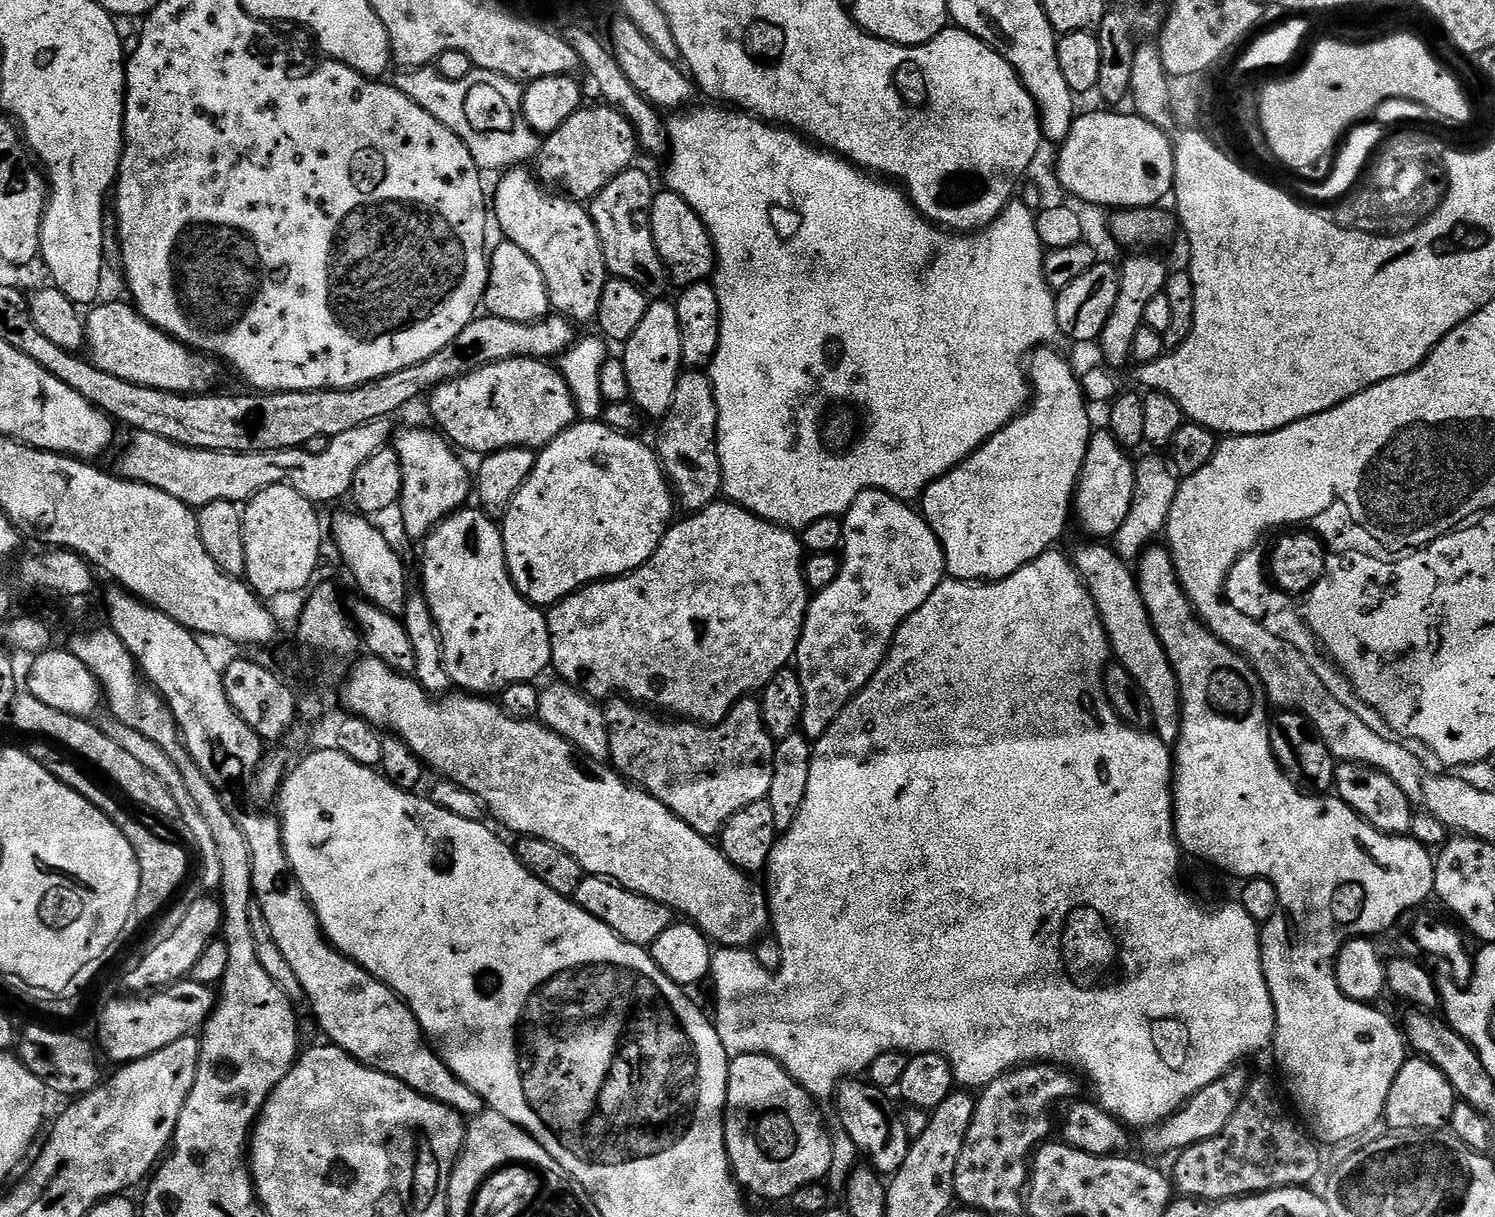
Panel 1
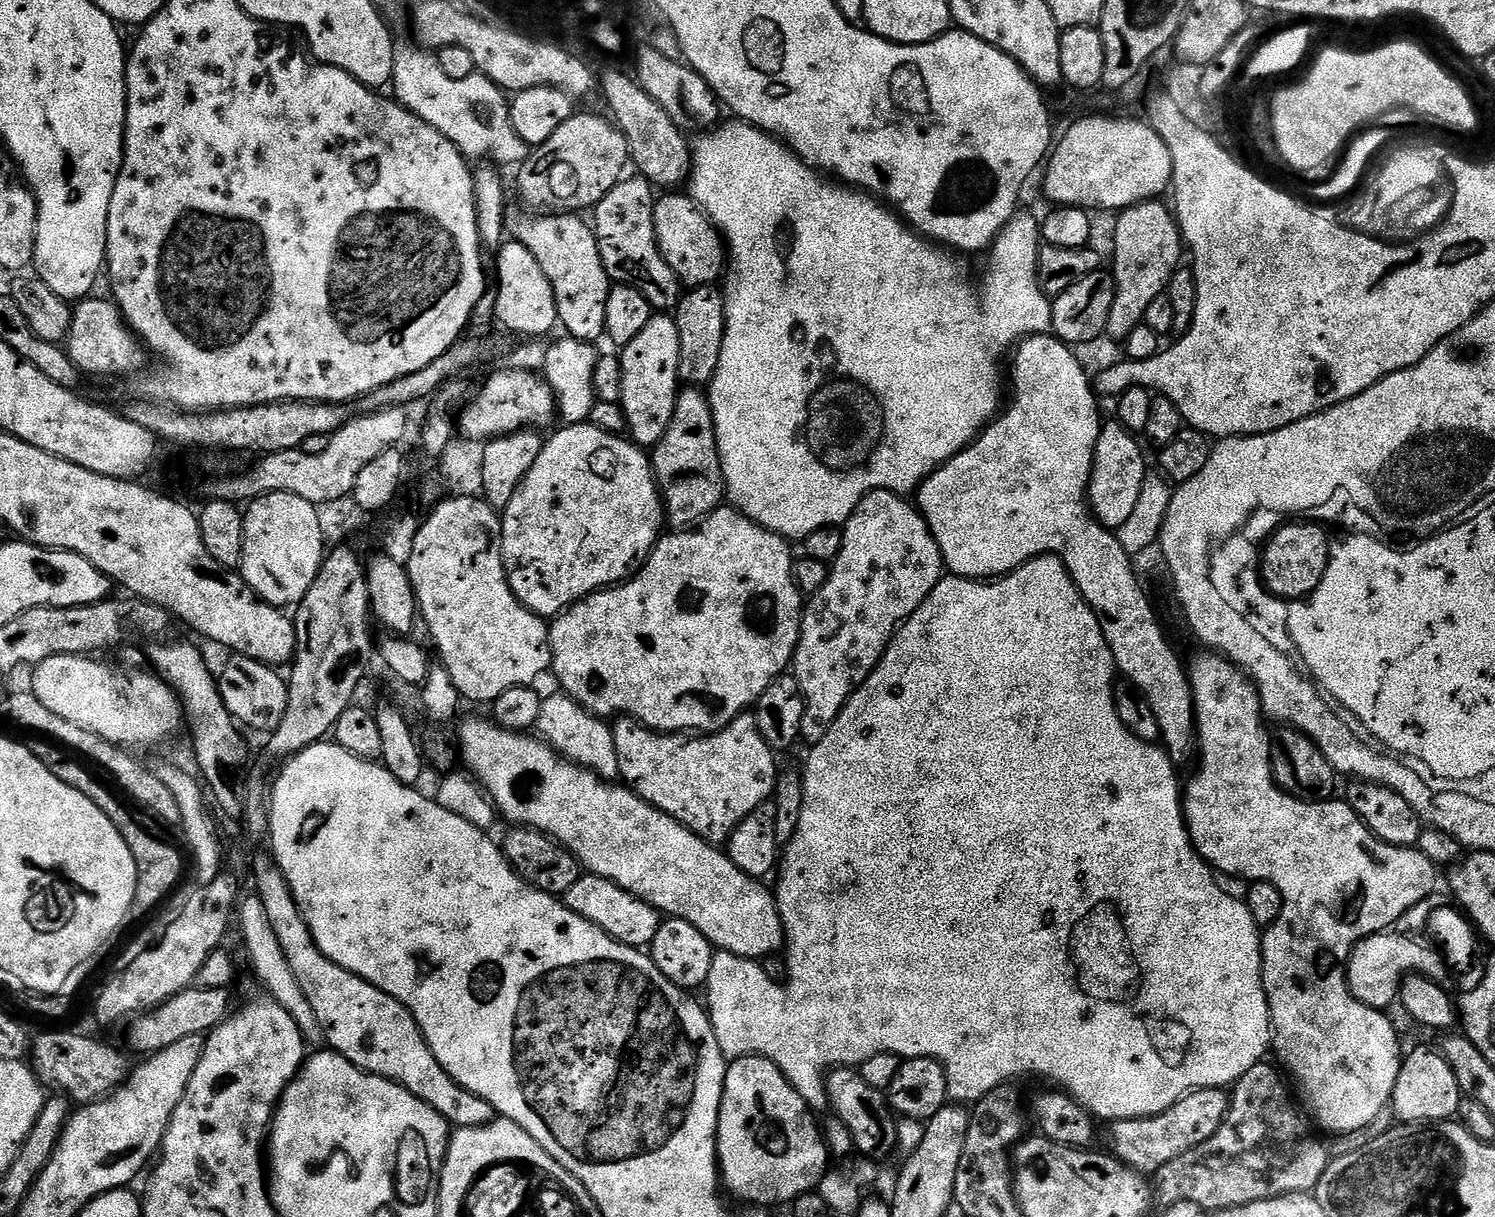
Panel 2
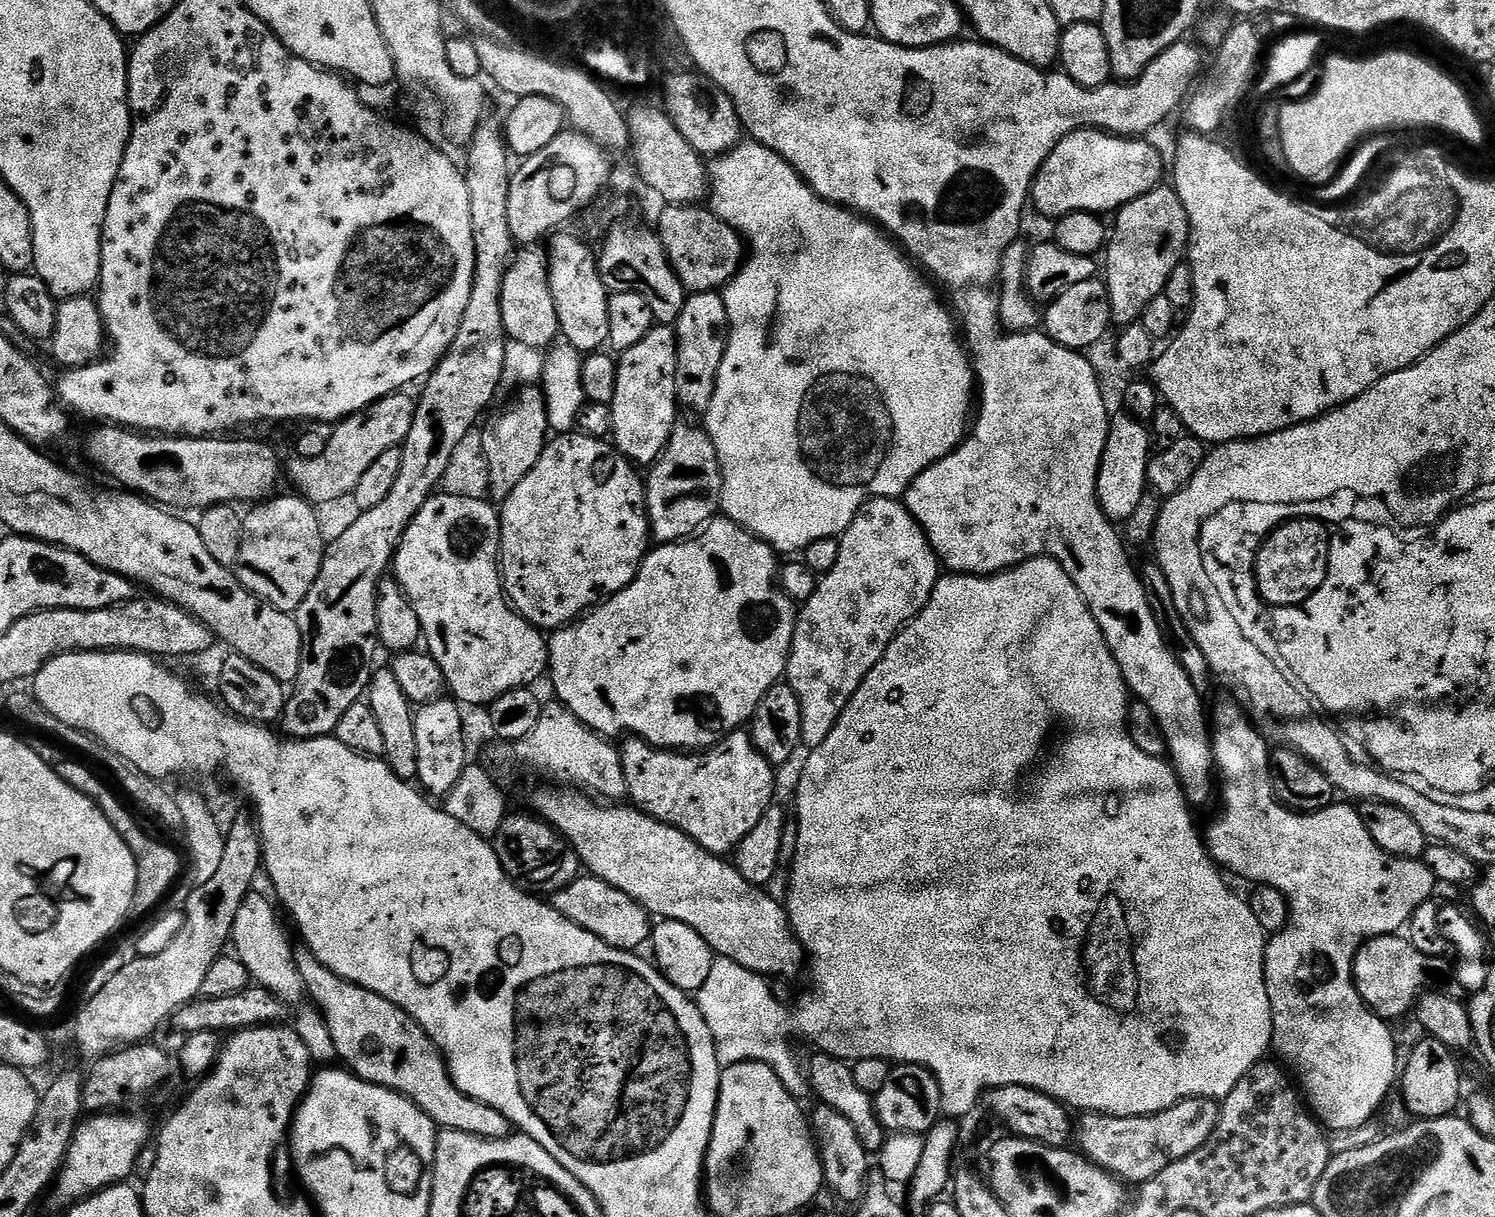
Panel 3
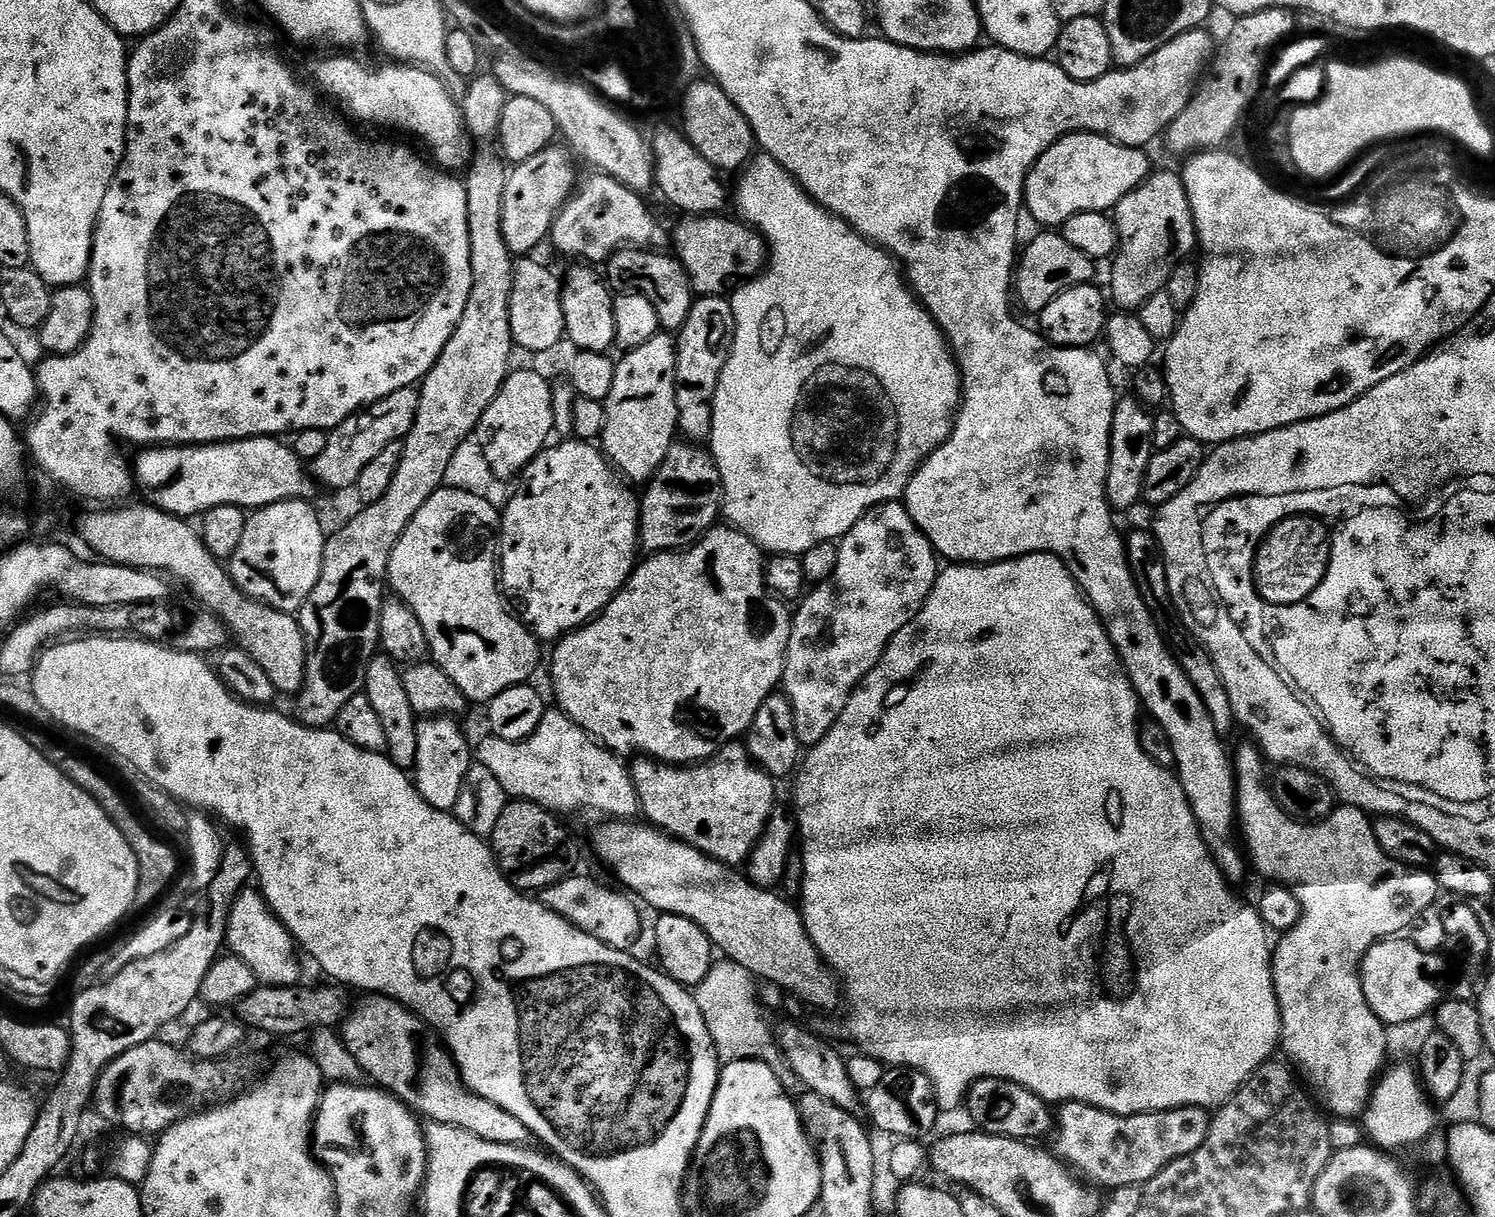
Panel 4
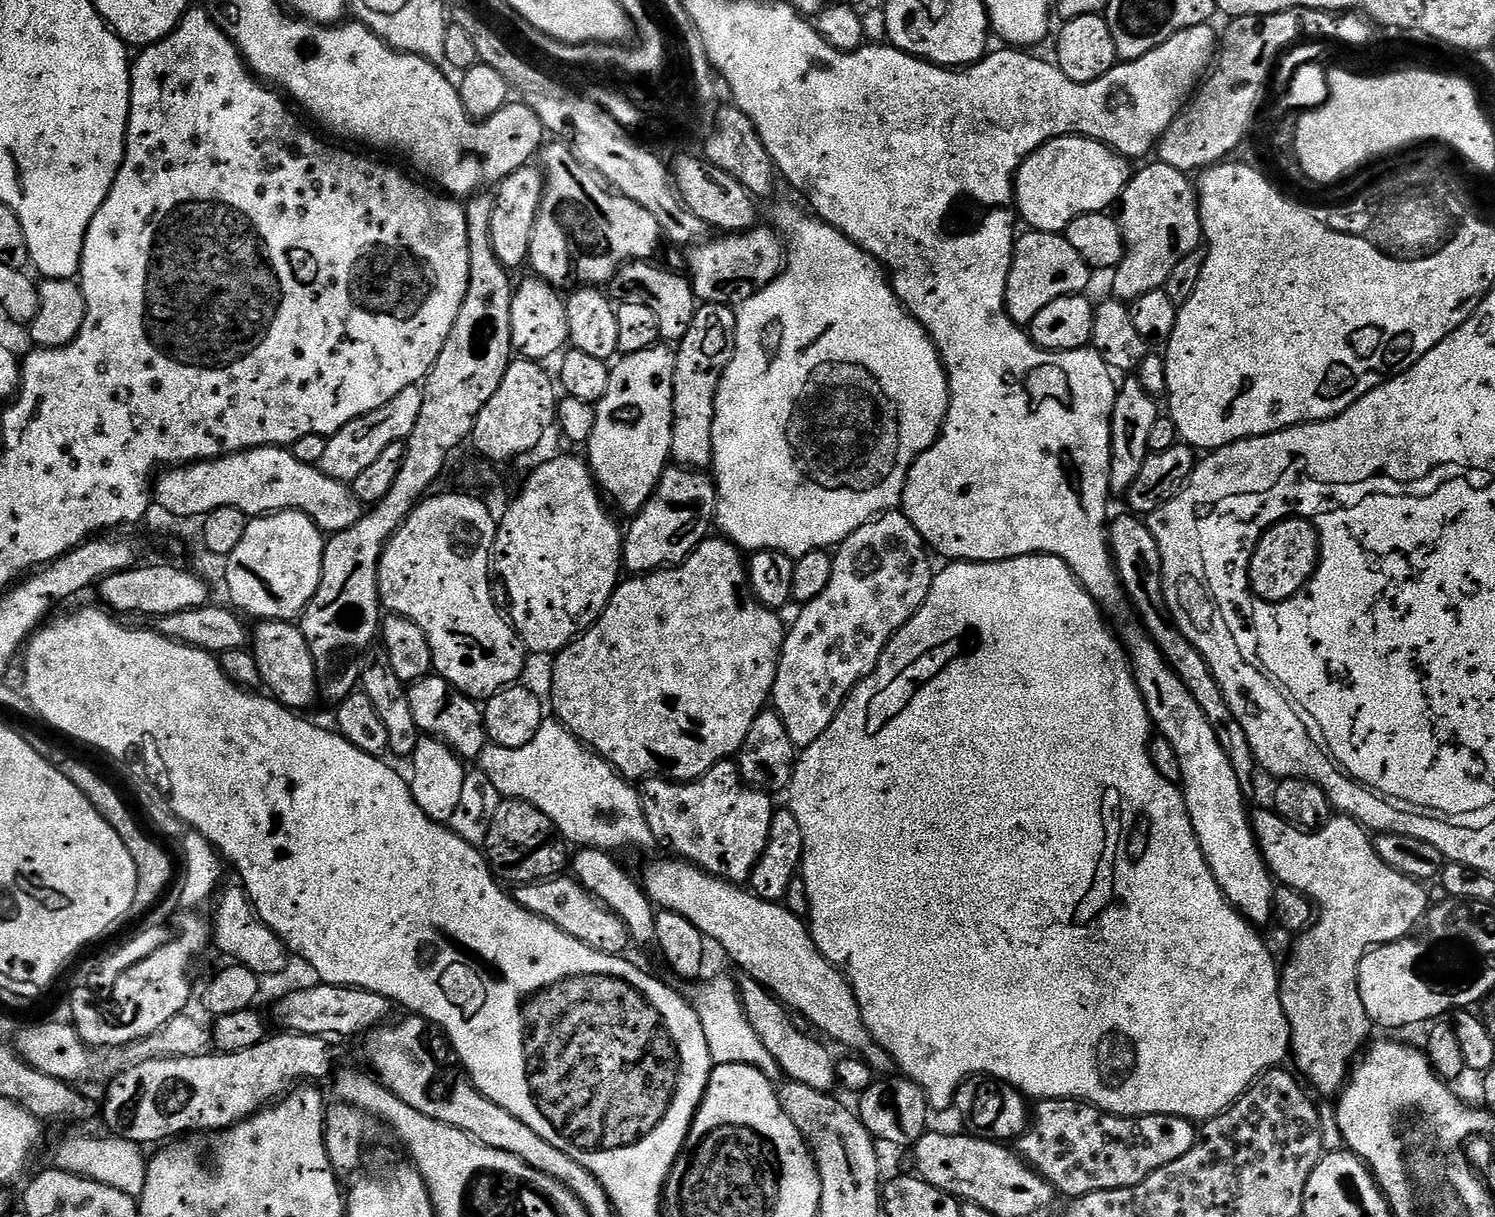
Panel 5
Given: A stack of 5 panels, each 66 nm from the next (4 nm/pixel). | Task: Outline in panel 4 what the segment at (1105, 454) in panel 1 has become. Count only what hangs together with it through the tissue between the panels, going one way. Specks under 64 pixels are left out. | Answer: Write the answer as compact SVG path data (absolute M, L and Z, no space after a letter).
M1135 398L1117 399L1112 433L1110 434L1110 462L1106 474L1106 494L1108 504L1117 513L1132 508L1141 503L1144 494L1144 479L1146 466L1150 466L1150 458L1154 451L1152 447L1152 418L1153 413L1145 408Z

